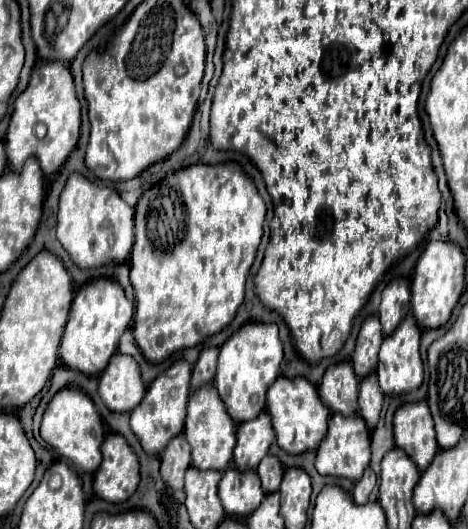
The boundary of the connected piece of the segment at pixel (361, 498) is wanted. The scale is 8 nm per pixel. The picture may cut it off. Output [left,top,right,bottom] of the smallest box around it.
[352,467,376,505]

